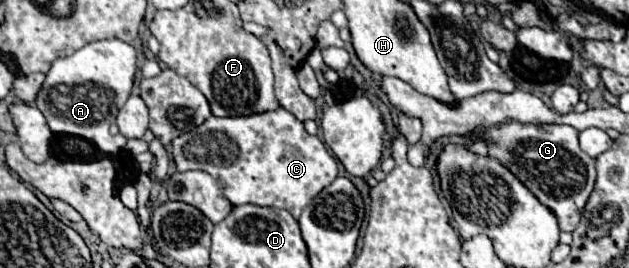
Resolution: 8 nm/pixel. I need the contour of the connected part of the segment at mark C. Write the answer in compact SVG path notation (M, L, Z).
M284 106L278 110L268 110L252 116L210 116L204 124L192 128L190 132L180 134L172 140L172 156L178 172L202 170L208 172L222 188L224 196L234 204L256 204L270 208L284 208L294 218L302 214L302 210L312 202L312 198L324 190L338 176L338 164L334 156L326 150L324 142L318 136L312 136L304 130L304 124L292 116Z

